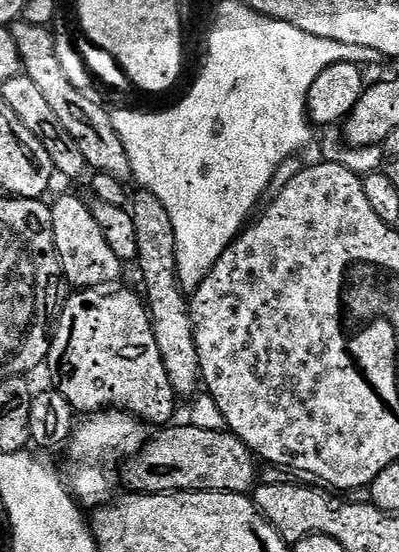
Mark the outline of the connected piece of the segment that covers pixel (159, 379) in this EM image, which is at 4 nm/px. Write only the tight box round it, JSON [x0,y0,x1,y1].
[50,287,176,427]

